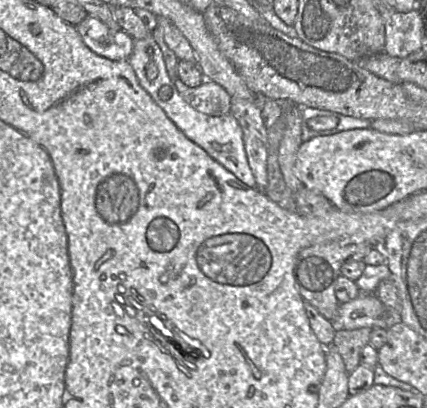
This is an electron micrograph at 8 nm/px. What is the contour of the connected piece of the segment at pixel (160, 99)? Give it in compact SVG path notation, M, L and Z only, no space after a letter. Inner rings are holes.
M151 33L144 39L133 40L133 49L127 61L133 69L139 85L187 138L202 147L240 181L251 188L256 187L255 177L248 164L243 131L238 120L231 112L220 116L207 115L186 102L169 78L162 52Z

